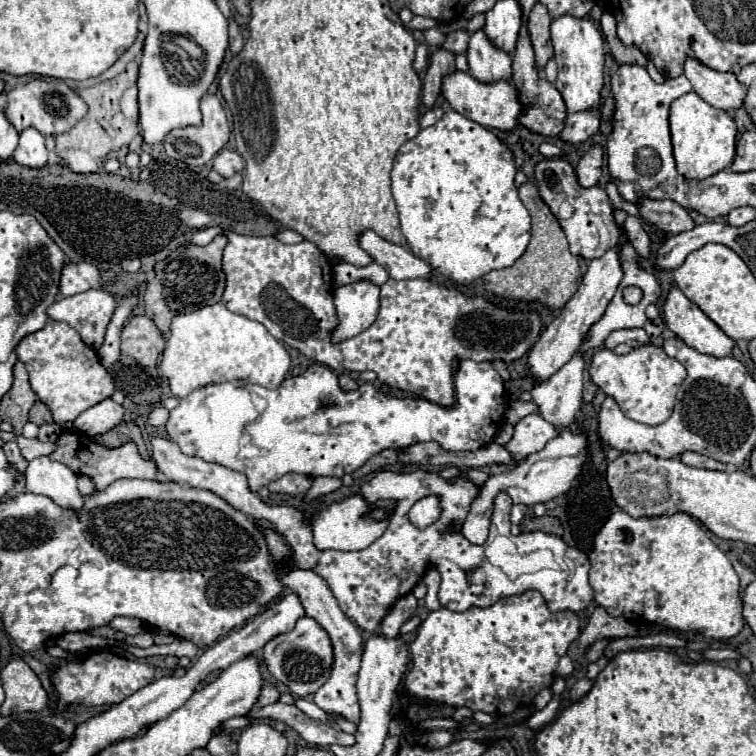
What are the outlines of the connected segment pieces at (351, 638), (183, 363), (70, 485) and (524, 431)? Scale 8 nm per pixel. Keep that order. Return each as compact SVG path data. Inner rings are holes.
M292 567L288 573L280 573L278 577L290 591L294 591L298 595L306 615L316 619L332 639L332 647L334 647L332 673L330 673L328 681L314 693L314 703L320 709L324 709L330 717L342 715L348 721L358 723L360 707L358 707L358 701L356 701L356 675L358 675L360 659L362 659L362 637L358 633L358 627L342 613L342 609L338 607L332 591L328 587L328 583L320 575L314 575L314 571Z
M224 303L206 305L206 307L194 309L190 313L176 315L172 319L170 339L166 343L166 349L162 353L162 363L160 363L160 373L168 379L170 391L178 399L190 395L190 391L194 391L198 387L218 385L224 381L242 383L242 387L246 383L256 383L266 389L276 389L286 379L288 369L290 369L290 355L284 349L284 345L278 339L274 339L262 323L252 321L244 315L232 313L230 309L226 309Z
M48 457L30 461L26 469L26 489L34 495L52 499L62 509L70 509L76 513L84 505L84 497L76 487L76 473Z
M532 413L532 415L522 417L516 423L514 437L506 445L506 449L514 455L514 459L526 459L530 453L544 449L544 445L556 435L558 435L558 431L552 423L546 423L546 419L542 419L542 415Z

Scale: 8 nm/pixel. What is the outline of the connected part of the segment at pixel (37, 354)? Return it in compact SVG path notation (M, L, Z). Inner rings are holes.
M48 321L46 327L26 335L16 347L18 361L26 365L30 387L38 399L50 409L54 423L72 423L82 411L100 403L114 393L114 383L108 371L100 365L98 353L82 343L78 331L62 321Z

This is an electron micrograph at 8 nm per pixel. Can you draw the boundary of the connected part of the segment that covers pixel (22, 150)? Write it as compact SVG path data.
M28 127L20 133L20 143L12 159L26 167L44 167L48 161L48 151L44 147L44 135L34 127Z

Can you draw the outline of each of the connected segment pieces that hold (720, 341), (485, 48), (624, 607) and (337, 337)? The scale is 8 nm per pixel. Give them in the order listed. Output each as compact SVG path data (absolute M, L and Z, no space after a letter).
M670 289L662 307L666 325L694 351L714 357L726 357L732 353L734 339L730 339L698 305L694 305L684 293Z
M482 31L472 33L468 45L468 65L470 75L482 83L496 83L496 81L510 81L512 77L512 57L494 47Z
M624 511L612 513L612 517L604 523L594 539L590 565L590 585L594 589L594 601L606 607L606 611L614 617L629 613L624 617L632 623L660 623L678 631L698 631L708 639L730 639L744 629L740 579L728 557L686 513L642 519L634 519Z
M368 281L338 287L334 291L338 325L330 333L330 341L340 343L368 329L378 317L378 295L380 287Z

